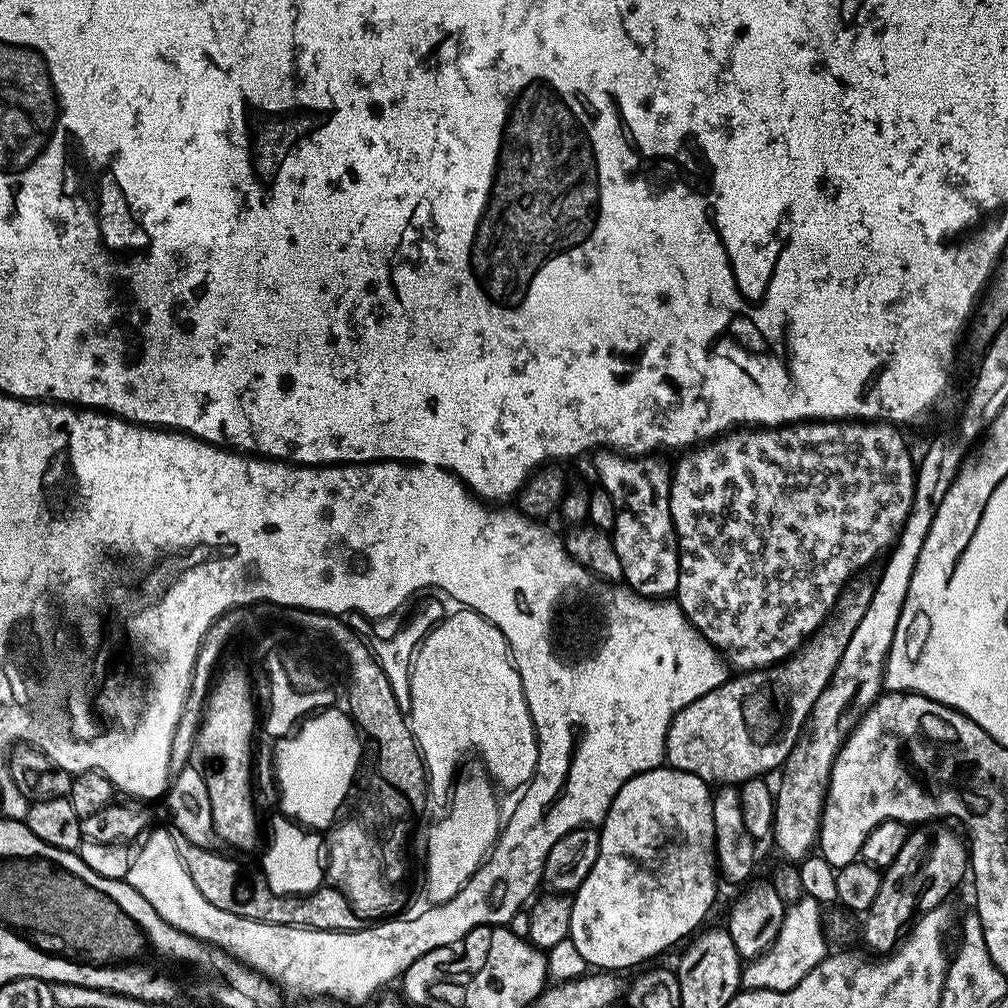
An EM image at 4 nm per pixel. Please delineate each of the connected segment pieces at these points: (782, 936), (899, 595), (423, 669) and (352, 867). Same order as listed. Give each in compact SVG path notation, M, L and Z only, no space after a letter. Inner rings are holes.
M803 895L785 909L778 938L762 956L749 961L742 971L741 987L750 989L778 990L785 992L793 989L828 954L828 941L823 932L822 904L814 898Z
M934 498L930 504L930 516L918 514L913 508L910 510L900 536L883 561L884 569L878 572L875 579L876 589L869 609L851 635L829 684L814 702L799 740L783 764L784 777L780 780L780 789L776 788L774 792L775 808L770 835L774 852L781 856L781 861L800 862L817 847L820 839L820 819L832 767L844 739L854 731L866 710L870 710L872 703L882 695L884 663L888 661L888 651L894 642L894 630L898 630L898 618L906 602L906 590L910 590L910 578L914 574L918 554L922 554L922 542L926 542L926 534L930 534L930 524L934 522L937 514Z
M454 614L454 618L447 619L447 623L435 632L431 640L416 650L416 657L412 660L410 710L406 713L406 723L420 752L427 791L431 795L433 792L441 802L449 799L458 772L456 763L463 752L477 752L484 763L483 771L499 787L501 784L504 788L523 789L536 772L536 727L530 718L530 706L526 702L518 670L515 666L510 667L508 645L500 639L499 630L491 622L480 619L480 616Z
M376 770L359 781L358 790L359 786L352 813L327 829L326 880L350 902L361 921L379 922L403 913L400 911L408 900L408 892L400 881L404 876L400 859L408 840L410 802Z

